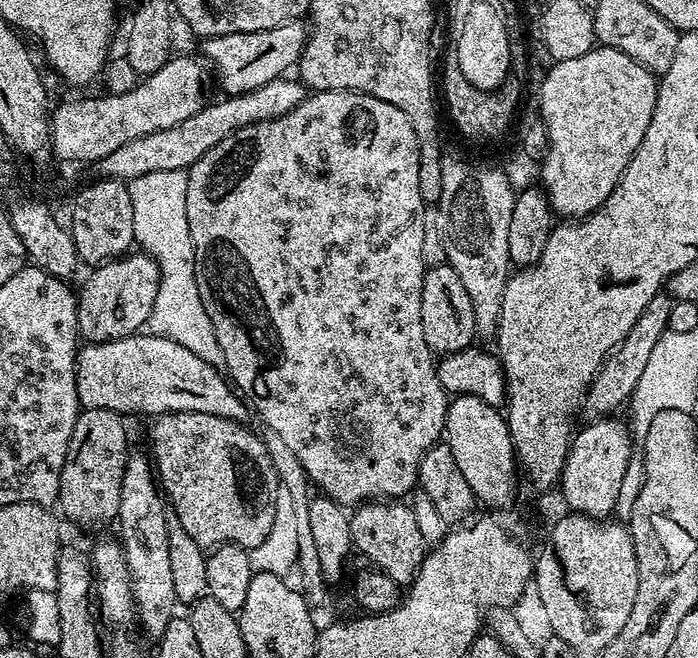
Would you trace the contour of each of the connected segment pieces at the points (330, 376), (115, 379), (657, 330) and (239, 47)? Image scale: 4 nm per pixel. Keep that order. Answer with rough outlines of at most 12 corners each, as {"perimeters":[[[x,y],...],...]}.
{"perimeters":[[[312,92],[187,169],[235,387],[345,506],[450,396],[418,138]],[[151,334],[85,343],[84,410],[201,412],[237,422],[217,365]],[[650,298],[592,379],[583,411],[608,418],[632,398],[674,300]],[[303,23],[210,36],[221,93],[279,80],[304,53]]]}

